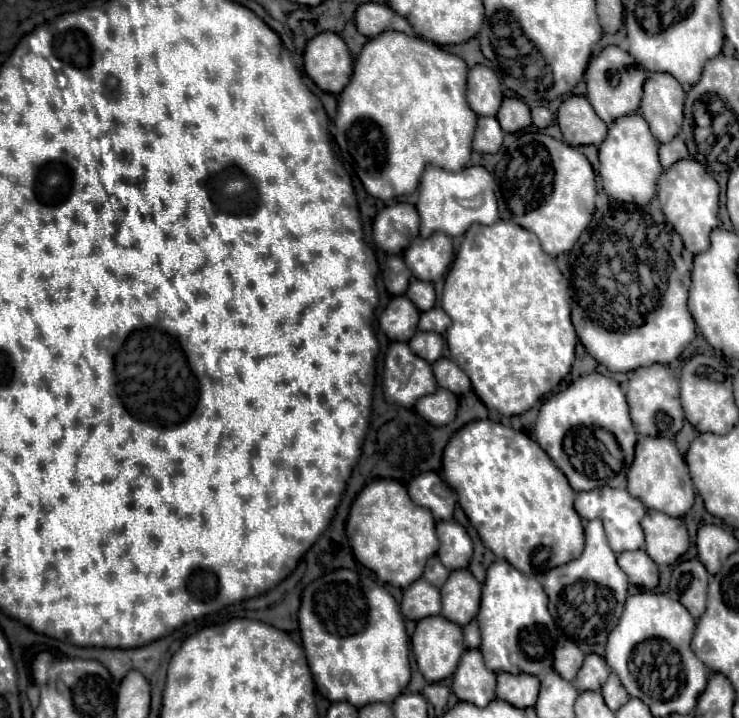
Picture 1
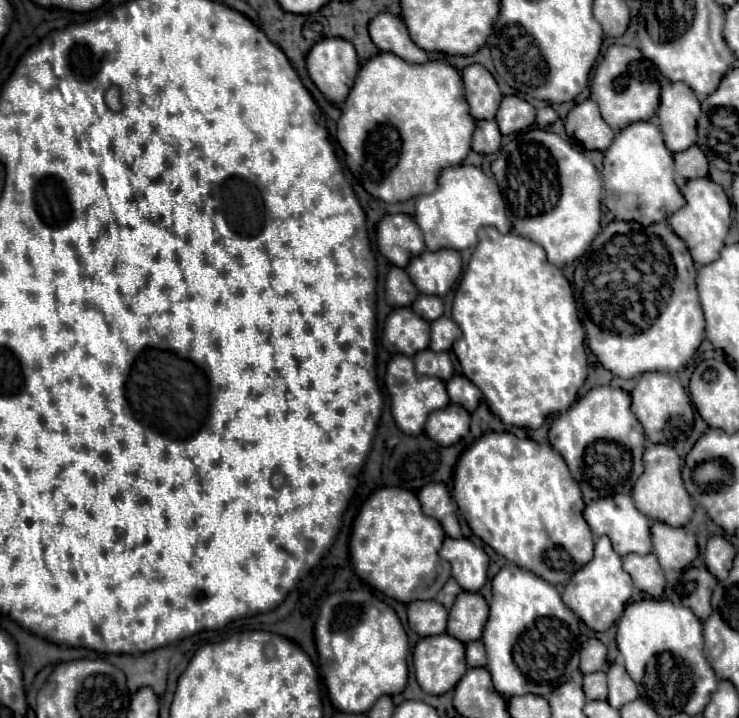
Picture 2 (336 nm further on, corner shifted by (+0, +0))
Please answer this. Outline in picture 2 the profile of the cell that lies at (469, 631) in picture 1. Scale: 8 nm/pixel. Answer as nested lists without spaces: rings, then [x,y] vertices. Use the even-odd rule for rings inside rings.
[[[469,641],[467,649],[467,665],[469,667],[483,667],[485,665],[485,649],[481,641]]]

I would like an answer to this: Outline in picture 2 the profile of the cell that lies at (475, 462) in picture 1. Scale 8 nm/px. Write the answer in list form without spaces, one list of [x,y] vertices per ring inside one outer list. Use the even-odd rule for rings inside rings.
[[[489,431],[489,433],[481,435],[471,447],[467,447],[465,453],[459,457],[457,467],[455,467],[455,475],[453,475],[453,483],[455,483],[455,485],[453,485],[453,499],[457,501],[459,511],[461,511],[463,519],[469,523],[471,531],[473,531],[483,543],[487,543],[489,547],[493,547],[499,555],[503,555],[503,557],[509,559],[511,563],[515,563],[515,565],[519,565],[519,567],[523,567],[523,569],[527,569],[527,571],[531,571],[531,573],[543,577],[545,581],[549,581],[549,583],[553,583],[553,585],[565,585],[587,561],[591,561],[591,557],[593,557],[593,533],[591,533],[589,525],[587,525],[585,519],[583,519],[585,503],[583,503],[583,497],[581,497],[581,489],[579,489],[577,481],[571,477],[571,473],[569,473],[569,469],[567,469],[563,457],[559,457],[559,453],[555,453],[555,449],[551,449],[551,445],[547,445],[547,443],[537,443],[537,441],[529,439],[529,437],[519,439],[519,437],[515,437],[513,433],[505,433],[505,431],[503,431],[503,433]]]

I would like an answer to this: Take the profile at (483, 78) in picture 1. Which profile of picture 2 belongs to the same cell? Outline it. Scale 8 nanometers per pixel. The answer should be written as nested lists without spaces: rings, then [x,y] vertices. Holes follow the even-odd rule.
[[[479,63],[461,71],[465,83],[465,97],[475,119],[493,119],[503,99],[495,77]]]

